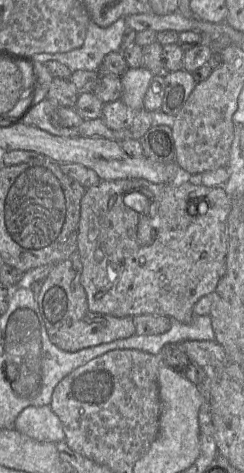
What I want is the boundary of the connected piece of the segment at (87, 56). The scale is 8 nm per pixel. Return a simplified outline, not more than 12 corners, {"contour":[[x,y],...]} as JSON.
{"contour":[[125,17],[107,28],[90,21],[83,45],[39,53],[32,64],[56,60],[72,72],[98,71],[121,51]]}

